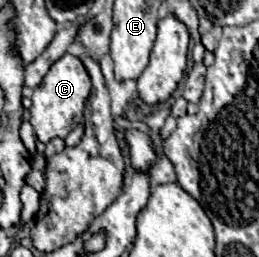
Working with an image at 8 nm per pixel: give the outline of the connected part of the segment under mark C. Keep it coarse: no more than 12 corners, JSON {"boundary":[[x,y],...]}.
{"boundary":[[62,55],[34,89],[30,123],[48,143],[80,121],[90,75]]}

